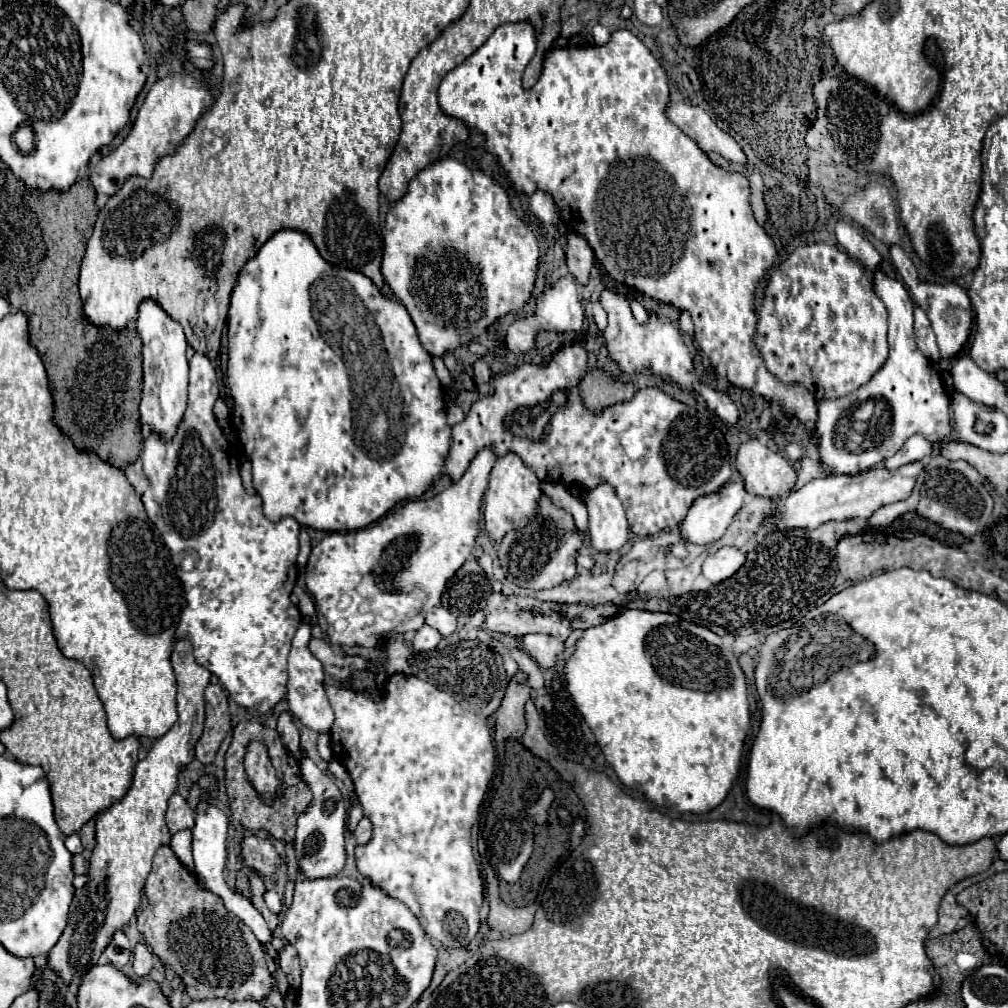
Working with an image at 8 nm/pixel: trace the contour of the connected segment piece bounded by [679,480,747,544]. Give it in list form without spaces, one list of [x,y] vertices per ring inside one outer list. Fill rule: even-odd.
[[[737,480],[725,484],[713,494],[699,496],[689,506],[687,516],[679,522],[681,536],[693,544],[717,542],[741,508],[745,494],[743,482]]]

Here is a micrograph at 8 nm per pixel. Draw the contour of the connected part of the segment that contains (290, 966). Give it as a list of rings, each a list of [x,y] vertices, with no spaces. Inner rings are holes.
[[[285,944],[283,952],[279,952],[279,964],[281,964],[281,970],[287,974],[289,984],[297,990],[301,984],[301,968],[299,968],[297,950],[291,944]]]

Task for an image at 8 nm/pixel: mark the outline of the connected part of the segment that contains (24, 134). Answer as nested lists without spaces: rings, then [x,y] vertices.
[[[23,124],[23,126],[17,130],[17,134],[15,134],[15,142],[17,142],[17,146],[19,146],[21,152],[31,152],[33,146],[35,146],[35,138],[33,138],[31,126]]]

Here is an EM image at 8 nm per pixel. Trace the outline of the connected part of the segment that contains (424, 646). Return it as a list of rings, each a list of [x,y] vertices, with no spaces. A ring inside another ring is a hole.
[[[423,624],[413,638],[413,650],[417,650],[417,652],[433,650],[439,644],[439,640],[441,640],[441,634],[437,634],[437,630],[433,630],[431,626]]]

